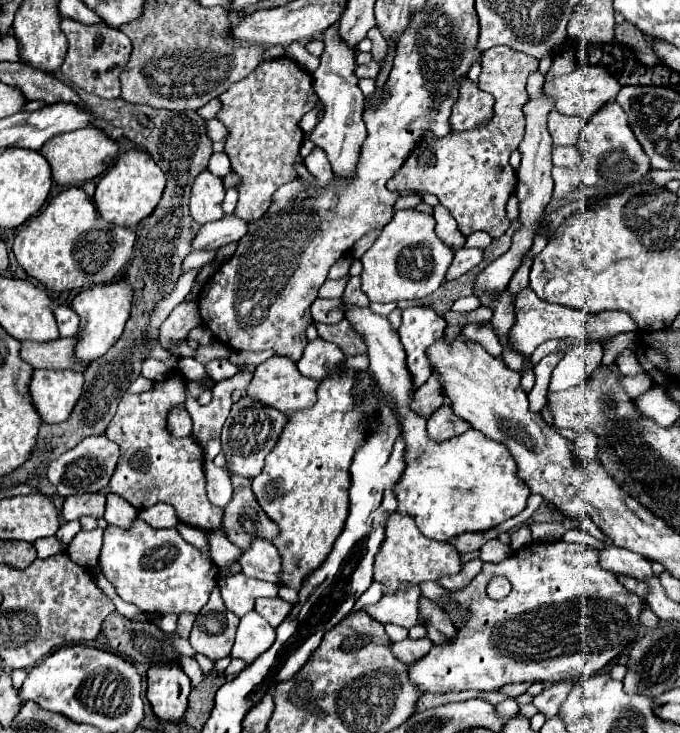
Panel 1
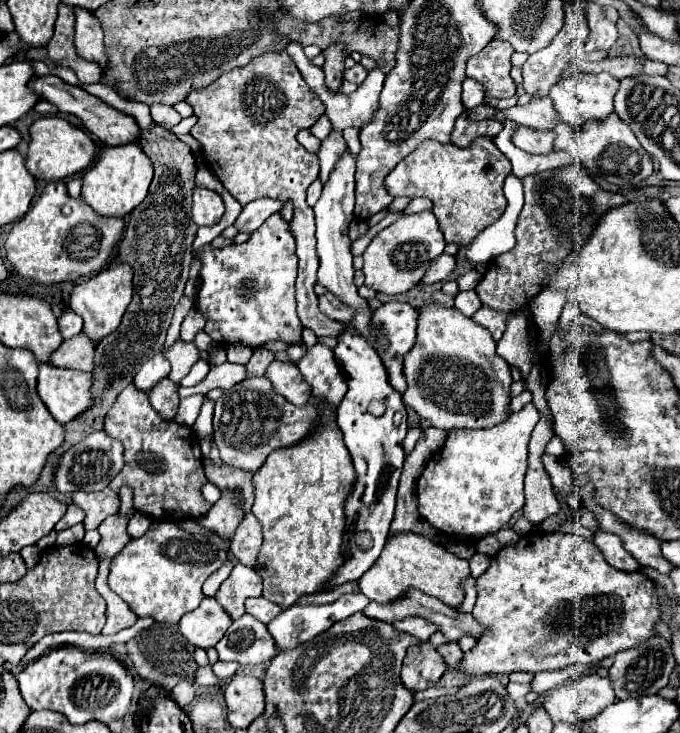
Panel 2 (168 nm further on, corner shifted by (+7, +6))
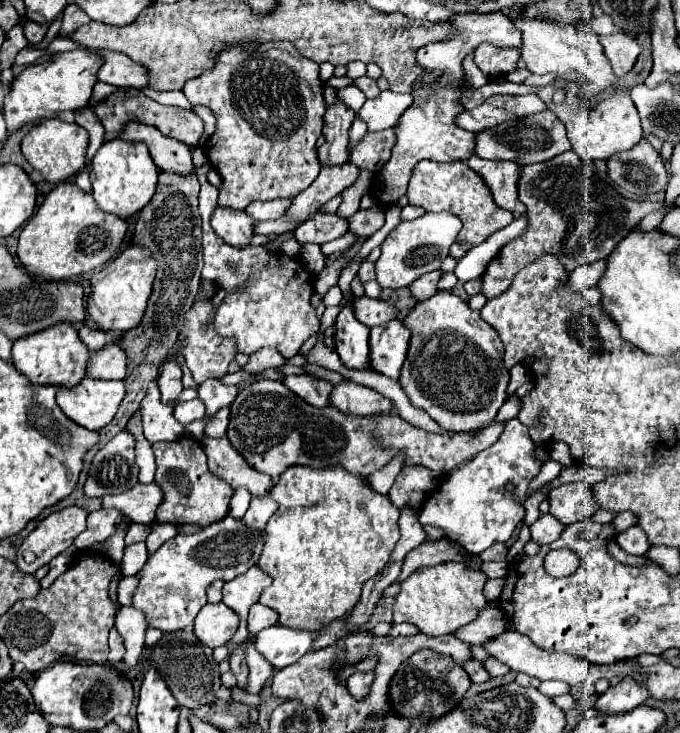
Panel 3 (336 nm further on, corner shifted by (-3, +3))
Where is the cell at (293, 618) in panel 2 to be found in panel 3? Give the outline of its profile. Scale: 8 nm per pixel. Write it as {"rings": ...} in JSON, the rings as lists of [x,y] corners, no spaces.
{"rings":[[[270,626],[256,634],[256,650],[276,668],[286,668],[304,656],[318,632]]]}

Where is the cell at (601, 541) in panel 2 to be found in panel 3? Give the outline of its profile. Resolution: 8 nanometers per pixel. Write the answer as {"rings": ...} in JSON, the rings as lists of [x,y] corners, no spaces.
{"rings":[[[632,526],[626,532],[618,534],[616,542],[622,550],[626,550],[632,556],[644,556],[650,548],[650,544],[646,540],[646,532],[642,532],[642,528],[638,528],[638,526]]]}

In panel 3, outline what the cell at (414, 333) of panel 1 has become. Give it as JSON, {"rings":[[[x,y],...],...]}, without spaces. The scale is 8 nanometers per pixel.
{"rings":[[[390,320],[370,330],[370,368],[398,380],[400,368],[406,358],[410,342],[410,330],[402,320]]]}

